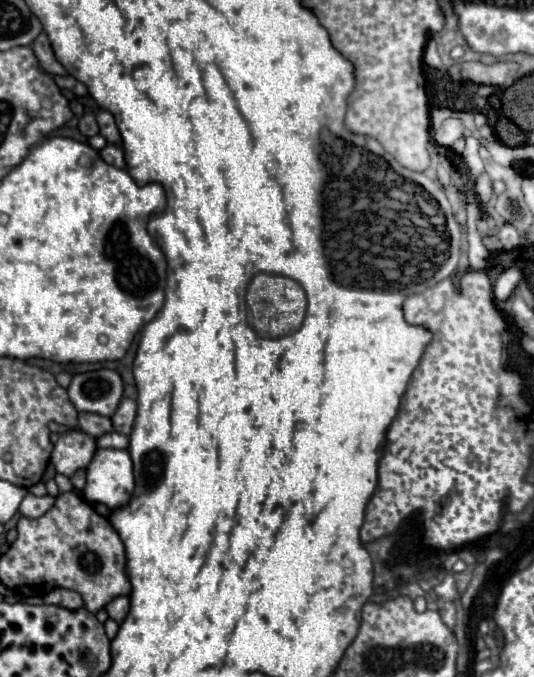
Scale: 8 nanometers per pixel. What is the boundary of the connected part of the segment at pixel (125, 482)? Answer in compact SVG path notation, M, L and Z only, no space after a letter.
M96 448L86 472L88 476L82 496L88 502L96 500L114 510L130 500L134 490L134 474L128 450Z

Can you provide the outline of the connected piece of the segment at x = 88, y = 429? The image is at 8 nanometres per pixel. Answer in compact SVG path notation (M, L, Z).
M78 412L78 426L80 426L82 432L86 432L86 434L90 434L94 438L114 430L110 418L100 416L100 414L88 414L88 412Z

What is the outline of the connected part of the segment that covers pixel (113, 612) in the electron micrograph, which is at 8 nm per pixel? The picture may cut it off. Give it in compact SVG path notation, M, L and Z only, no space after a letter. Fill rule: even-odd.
M118 596L116 600L112 600L112 602L108 604L106 612L108 612L108 616L110 616L112 620L116 620L116 622L120 624L120 622L126 618L128 608L130 608L130 600L128 600L126 596Z

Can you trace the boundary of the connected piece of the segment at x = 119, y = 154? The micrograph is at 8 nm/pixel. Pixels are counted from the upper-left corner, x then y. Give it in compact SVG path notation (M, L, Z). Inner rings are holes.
M108 144L104 150L100 150L100 156L102 156L108 164L112 164L112 166L116 166L116 168L126 168L126 162L124 162L124 150L122 150L120 146Z

